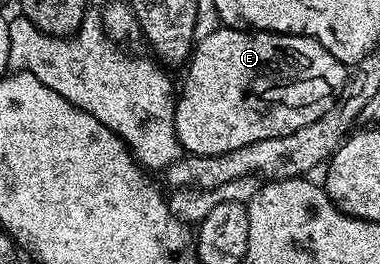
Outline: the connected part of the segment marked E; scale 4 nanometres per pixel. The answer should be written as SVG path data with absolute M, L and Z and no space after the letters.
M220 26L213 34L198 41L194 45L186 68L187 77L184 78L183 88L181 84L181 91L175 101L175 133L181 142L184 153L196 156L216 156L225 154L229 150L241 150L241 146L249 146L253 142L265 138L293 134L293 130L301 130L301 126L309 126L309 122L317 122L321 118L321 114L325 114L325 110L329 110L329 106L333 106L337 94L341 94L349 71L348 65L333 58L333 54L329 54L329 50L325 50L325 46L321 46L321 42L317 42L313 36L290 36L284 32L260 32L234 26Z

